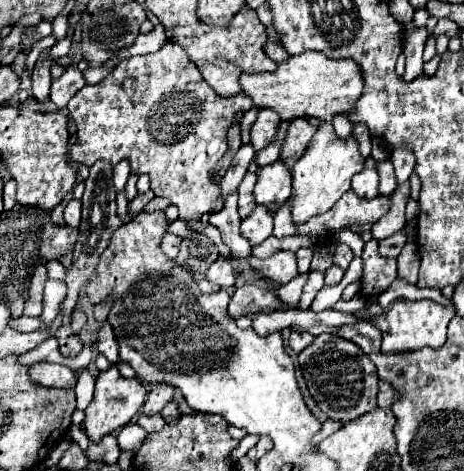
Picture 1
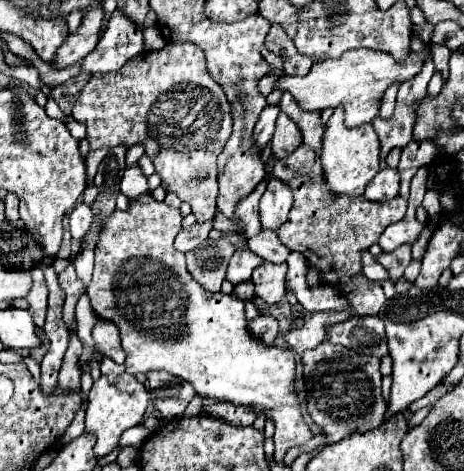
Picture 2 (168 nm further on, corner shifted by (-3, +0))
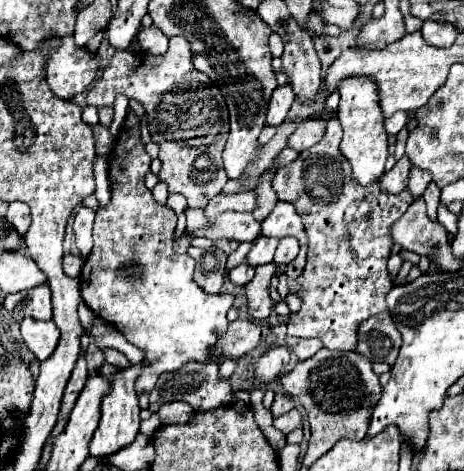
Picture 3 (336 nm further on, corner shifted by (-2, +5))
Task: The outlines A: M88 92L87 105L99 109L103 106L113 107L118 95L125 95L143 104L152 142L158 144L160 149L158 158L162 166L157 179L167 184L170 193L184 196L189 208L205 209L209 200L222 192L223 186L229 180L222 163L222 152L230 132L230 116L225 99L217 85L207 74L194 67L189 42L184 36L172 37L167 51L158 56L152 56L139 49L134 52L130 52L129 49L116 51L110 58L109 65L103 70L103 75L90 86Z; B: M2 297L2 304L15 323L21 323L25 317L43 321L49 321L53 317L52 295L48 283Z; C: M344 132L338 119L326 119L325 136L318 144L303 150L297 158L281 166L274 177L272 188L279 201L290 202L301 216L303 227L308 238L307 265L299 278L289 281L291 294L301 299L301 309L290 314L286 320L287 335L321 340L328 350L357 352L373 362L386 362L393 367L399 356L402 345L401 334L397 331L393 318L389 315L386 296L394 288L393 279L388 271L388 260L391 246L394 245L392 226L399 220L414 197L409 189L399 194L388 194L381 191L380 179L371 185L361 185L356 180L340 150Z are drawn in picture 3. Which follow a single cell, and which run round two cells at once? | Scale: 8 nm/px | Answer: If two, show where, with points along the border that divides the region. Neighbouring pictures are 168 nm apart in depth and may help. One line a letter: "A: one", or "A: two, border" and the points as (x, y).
A: one
B: one
C: two, border (387, 311), (383, 310), (371, 315), (357, 328), (356, 350)

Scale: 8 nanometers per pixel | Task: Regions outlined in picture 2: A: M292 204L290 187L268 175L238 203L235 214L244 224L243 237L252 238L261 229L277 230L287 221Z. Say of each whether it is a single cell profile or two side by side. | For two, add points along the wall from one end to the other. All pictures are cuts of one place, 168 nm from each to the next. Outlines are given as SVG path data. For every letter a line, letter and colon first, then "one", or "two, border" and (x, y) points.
A: two, border (266, 179), (265, 188), (258, 202), (258, 217), (263, 228)

